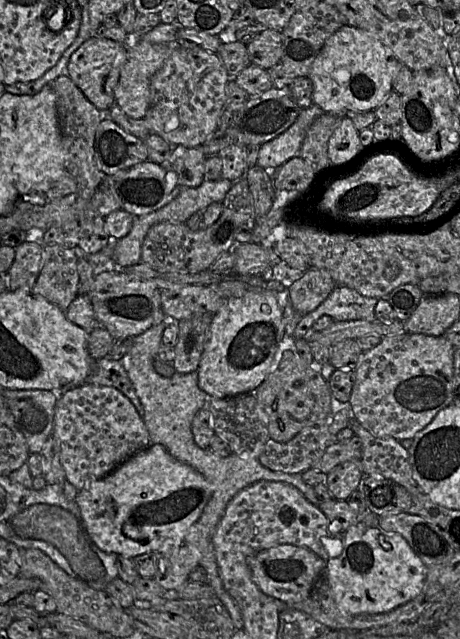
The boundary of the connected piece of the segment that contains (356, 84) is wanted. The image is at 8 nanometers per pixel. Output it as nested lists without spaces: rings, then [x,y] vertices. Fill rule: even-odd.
[[[348,25],[338,29],[325,43],[308,77],[313,82],[312,101],[327,114],[375,110],[393,89],[400,61],[391,49],[367,31]]]

